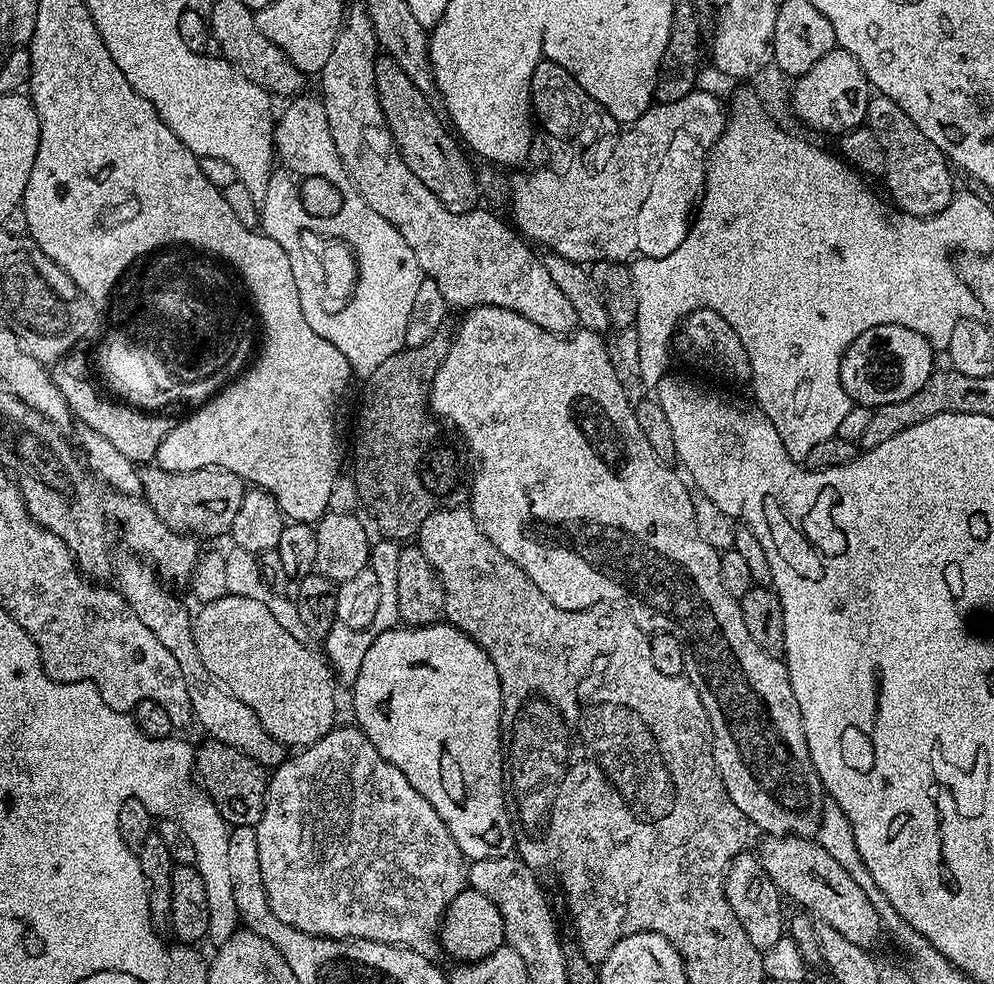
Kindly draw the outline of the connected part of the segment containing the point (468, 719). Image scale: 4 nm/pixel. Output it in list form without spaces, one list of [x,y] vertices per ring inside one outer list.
[[[447,622],[428,628],[395,626],[377,635],[366,650],[358,678],[350,685],[352,712],[374,750],[406,776],[406,782],[442,818],[446,830],[469,861],[513,851],[512,817],[506,803],[506,757],[500,726],[500,683],[485,652]]]

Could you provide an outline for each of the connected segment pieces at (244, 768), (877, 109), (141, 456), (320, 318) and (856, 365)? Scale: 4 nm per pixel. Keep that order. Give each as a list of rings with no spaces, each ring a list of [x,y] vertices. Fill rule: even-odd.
[[[208,738],[201,748],[194,752],[194,768],[204,779],[203,791],[211,796],[218,806],[222,818],[232,828],[255,828],[264,816],[264,806],[268,803],[269,773],[264,765],[254,758],[242,754],[237,748]]]
[[[876,94],[868,101],[866,126],[884,151],[886,171],[883,176],[885,175],[884,180],[888,183],[888,192],[892,195],[893,202],[915,218],[937,216],[946,210],[954,195],[953,169],[943,154],[926,138],[926,134],[922,134],[922,130],[910,122],[908,115],[885,96]]]
[[[80,355],[64,356],[50,368],[54,386],[58,386],[62,398],[66,398],[68,409],[72,412],[73,417],[79,423],[85,424],[95,433],[106,438],[124,458],[132,460],[135,465],[151,465],[156,459],[156,451],[162,438],[168,432],[169,425],[163,424],[159,420],[161,418],[159,415],[149,414],[139,408],[117,402],[111,395],[105,394],[101,385],[94,379],[94,368],[89,357],[87,360],[86,357]],[[91,372],[94,381],[92,381]]]
[[[341,199],[340,209],[338,214],[332,217],[330,227],[332,227],[330,228],[331,235],[335,236],[337,241],[344,243],[345,240],[352,247],[353,254],[356,255],[354,302],[351,302],[348,311],[341,310],[329,315],[321,314],[320,308],[316,308],[316,304],[306,302],[304,305],[310,309],[310,314],[306,314],[304,317],[310,330],[314,330],[314,334],[318,334],[326,342],[330,342],[334,346],[338,346],[338,350],[342,350],[344,359],[350,362],[353,373],[371,374],[378,370],[378,366],[382,366],[382,362],[386,362],[404,348],[406,324],[412,313],[414,298],[418,294],[422,273],[414,258],[414,250],[410,250],[410,246],[406,246],[402,234],[398,234],[398,230],[394,230],[394,226],[390,226],[390,222],[386,222],[384,215],[378,216],[367,210],[355,210],[351,216],[348,216],[348,203]]]
[[[901,324],[872,328],[862,333],[840,359],[840,385],[853,402],[869,410],[902,402],[918,394],[932,377],[932,355],[934,349],[928,340]]]

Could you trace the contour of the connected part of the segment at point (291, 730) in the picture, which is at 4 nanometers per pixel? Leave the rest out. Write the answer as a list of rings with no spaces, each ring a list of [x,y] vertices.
[[[224,595],[218,598],[217,601],[203,605],[199,610],[201,612],[199,613],[197,611],[192,621],[192,633],[194,634],[194,642],[198,646],[198,654],[202,658],[202,666],[206,666],[208,673],[210,673],[217,682],[223,684],[234,698],[238,698],[254,712],[262,722],[262,726],[265,730],[267,730],[279,744],[285,746],[291,746],[291,744],[293,744],[296,750],[300,750],[309,744],[318,743],[327,732],[332,731],[334,725],[337,723],[336,688],[338,689],[338,684],[334,679],[334,673],[331,667],[326,663],[323,655],[317,654],[317,656],[315,656],[310,649],[304,648],[308,646],[305,646],[298,638],[294,638],[294,634],[286,634],[286,630],[282,630],[282,626],[278,626],[277,620],[274,619],[274,614],[270,614],[270,610],[266,610],[266,606],[262,606],[262,602],[258,602],[252,598]]]

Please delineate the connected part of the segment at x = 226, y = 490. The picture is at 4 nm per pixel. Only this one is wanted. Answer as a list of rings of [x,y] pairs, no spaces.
[[[148,466],[140,472],[143,499],[161,522],[181,536],[227,537],[234,526],[234,517],[242,510],[246,481],[225,468],[206,468],[193,472],[168,472],[159,466]]]

